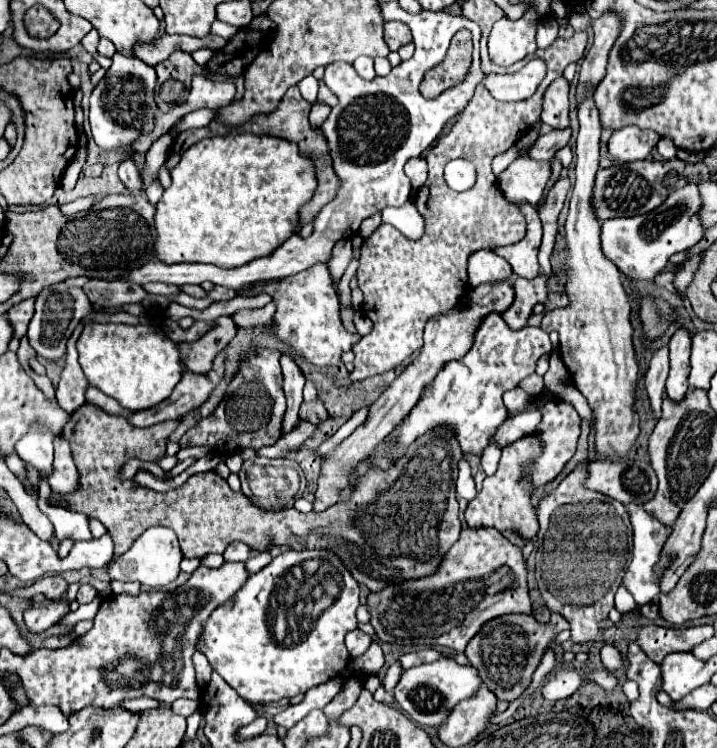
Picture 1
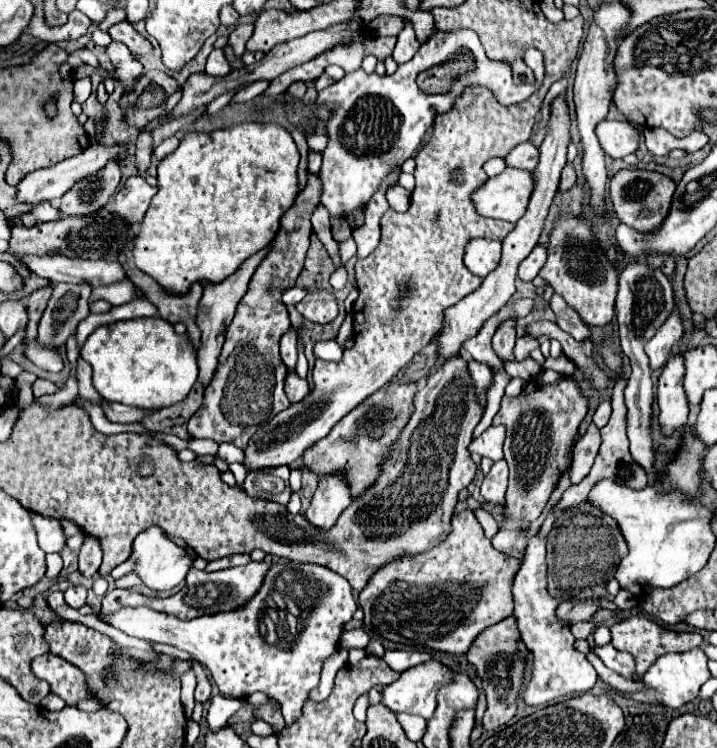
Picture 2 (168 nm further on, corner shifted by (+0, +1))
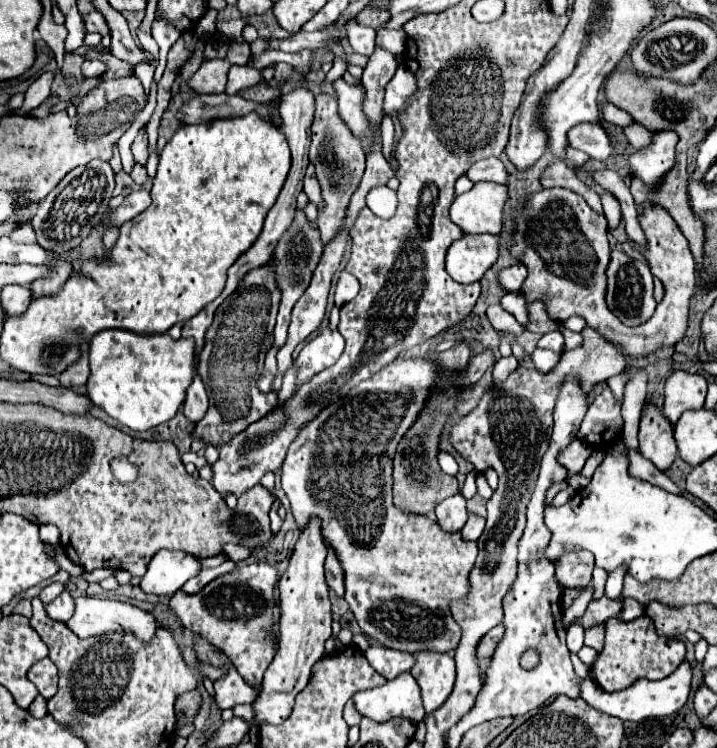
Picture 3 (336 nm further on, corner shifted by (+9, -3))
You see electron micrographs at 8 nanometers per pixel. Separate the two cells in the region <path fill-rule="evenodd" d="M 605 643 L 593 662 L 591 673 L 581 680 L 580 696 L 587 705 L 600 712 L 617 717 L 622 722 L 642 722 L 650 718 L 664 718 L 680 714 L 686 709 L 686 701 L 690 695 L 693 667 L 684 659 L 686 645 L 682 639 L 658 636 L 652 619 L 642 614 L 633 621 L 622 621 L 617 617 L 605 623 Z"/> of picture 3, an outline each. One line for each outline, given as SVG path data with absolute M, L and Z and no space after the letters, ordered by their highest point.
M642 614L633 621L622 621L617 617L605 623L605 643L597 661L590 669L599 688L614 692L633 685L639 679L659 680L668 677L685 660L686 645L682 639L658 636L652 619Z
M682 660L680 665L674 672L670 673L668 677L659 680L639 679L630 687L622 690L604 690L599 688L597 682L593 680L592 676L581 680L580 696L587 705L591 705L594 709L600 712L607 713L617 717L622 722L642 722L650 718L664 718L665 716L673 716L673 714L680 714L680 709L686 709L686 701L690 695L692 683L693 667L691 664Z

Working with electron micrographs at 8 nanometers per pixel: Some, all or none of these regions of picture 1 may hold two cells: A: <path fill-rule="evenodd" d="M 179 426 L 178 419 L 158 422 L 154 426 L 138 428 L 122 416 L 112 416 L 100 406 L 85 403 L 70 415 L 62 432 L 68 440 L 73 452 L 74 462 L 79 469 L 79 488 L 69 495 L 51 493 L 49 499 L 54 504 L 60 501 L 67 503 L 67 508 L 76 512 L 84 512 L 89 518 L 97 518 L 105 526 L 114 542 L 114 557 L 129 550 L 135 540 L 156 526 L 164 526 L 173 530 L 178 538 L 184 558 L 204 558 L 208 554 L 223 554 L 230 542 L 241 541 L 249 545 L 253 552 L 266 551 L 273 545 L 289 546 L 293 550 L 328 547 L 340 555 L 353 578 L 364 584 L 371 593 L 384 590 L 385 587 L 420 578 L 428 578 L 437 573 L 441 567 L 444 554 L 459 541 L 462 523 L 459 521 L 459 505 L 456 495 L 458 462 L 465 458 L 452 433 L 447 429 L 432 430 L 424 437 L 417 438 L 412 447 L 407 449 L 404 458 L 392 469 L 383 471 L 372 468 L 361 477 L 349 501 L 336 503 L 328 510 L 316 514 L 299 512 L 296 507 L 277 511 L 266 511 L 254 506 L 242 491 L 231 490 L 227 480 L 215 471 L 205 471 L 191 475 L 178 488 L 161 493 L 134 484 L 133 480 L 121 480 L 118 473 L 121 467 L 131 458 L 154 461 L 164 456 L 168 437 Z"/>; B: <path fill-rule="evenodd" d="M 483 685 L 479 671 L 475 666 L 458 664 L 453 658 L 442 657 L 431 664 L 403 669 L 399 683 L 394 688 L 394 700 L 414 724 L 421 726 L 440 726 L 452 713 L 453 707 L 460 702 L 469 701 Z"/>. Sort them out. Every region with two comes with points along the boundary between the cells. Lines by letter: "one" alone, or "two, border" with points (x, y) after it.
A: one
B: one

